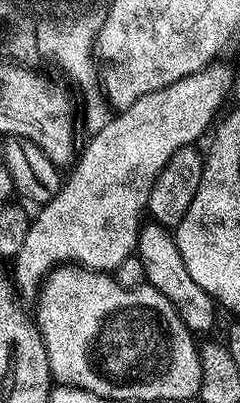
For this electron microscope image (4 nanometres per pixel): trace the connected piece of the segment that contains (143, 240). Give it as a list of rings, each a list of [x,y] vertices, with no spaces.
[[[149,221],[141,225],[140,234],[136,237],[135,253],[140,254],[140,266],[144,269],[147,285],[154,287],[178,312],[178,316],[191,330],[193,335],[204,336],[208,329],[216,322],[217,303],[205,290],[198,288],[186,268],[186,260],[182,260],[182,252],[178,252],[178,244],[173,231],[167,226],[160,226],[156,222]]]

